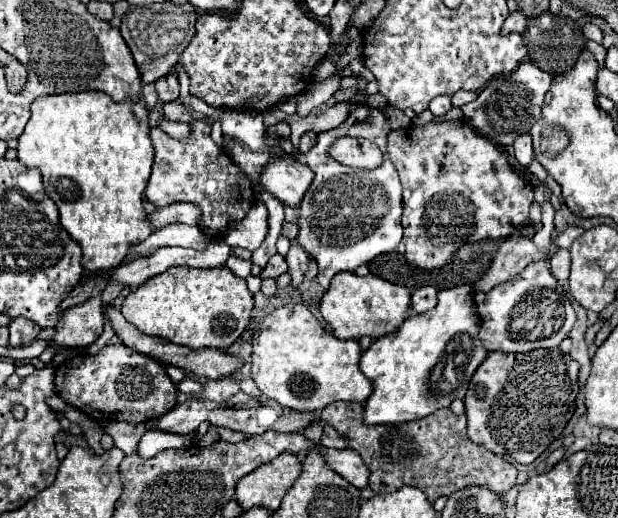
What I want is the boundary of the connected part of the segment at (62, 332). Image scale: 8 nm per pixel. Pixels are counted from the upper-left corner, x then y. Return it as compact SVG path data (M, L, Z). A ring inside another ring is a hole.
M94 297L84 305L72 307L60 315L56 325L54 343L60 347L88 347L92 345L104 329L102 299Z

